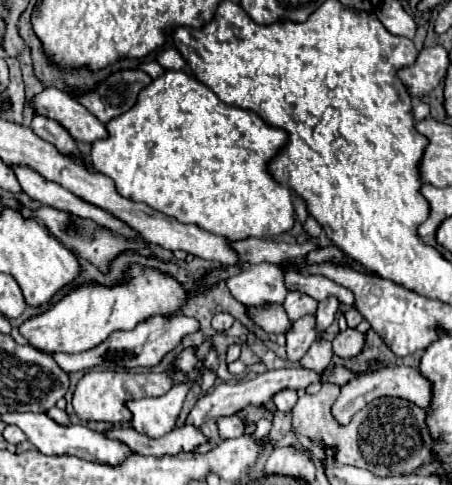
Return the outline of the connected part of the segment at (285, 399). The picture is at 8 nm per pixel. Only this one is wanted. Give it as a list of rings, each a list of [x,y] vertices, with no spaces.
[[[285,389],[285,391],[279,391],[275,397],[273,397],[273,403],[277,405],[279,411],[291,411],[293,405],[297,403],[297,393],[293,389]]]

